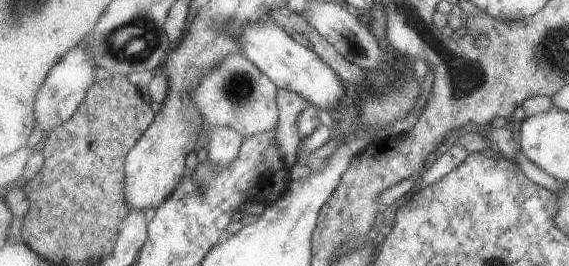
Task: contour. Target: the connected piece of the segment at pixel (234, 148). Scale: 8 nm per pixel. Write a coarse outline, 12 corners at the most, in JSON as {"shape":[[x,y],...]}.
{"shape":[[232,127],[210,131],[207,159],[220,166],[240,154],[244,138]]}

